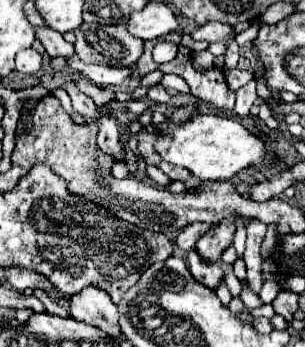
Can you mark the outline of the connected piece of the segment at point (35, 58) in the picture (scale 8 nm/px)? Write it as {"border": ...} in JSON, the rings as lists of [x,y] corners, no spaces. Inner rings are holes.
{"border":[[[32,48],[16,54],[16,70],[22,74],[34,74],[42,68],[42,56]]]}

